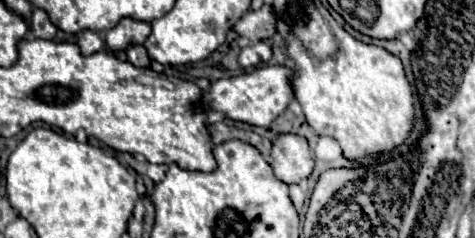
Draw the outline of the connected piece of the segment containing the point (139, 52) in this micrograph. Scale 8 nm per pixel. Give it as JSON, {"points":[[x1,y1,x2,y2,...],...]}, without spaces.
{"points":[[138,44,128,46,126,48,126,56,128,56,128,62,132,62,134,66,142,66,142,68,150,66,150,56,148,56,144,46,138,46]]}

